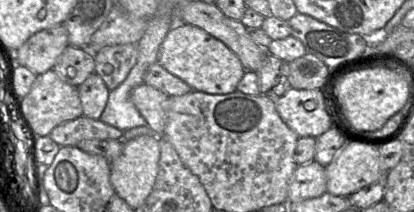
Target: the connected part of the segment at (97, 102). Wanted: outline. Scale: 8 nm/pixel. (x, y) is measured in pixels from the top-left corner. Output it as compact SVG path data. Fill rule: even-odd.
M96 73L91 74L78 87L83 115L94 120L100 120L110 92Z

